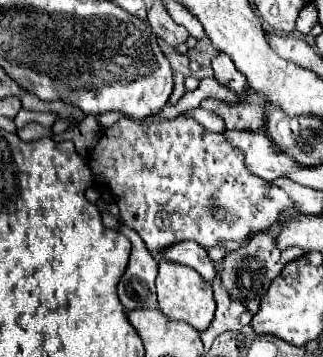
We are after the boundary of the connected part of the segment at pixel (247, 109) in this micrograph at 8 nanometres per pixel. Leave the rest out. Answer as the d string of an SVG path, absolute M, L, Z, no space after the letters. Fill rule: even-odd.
M248 87L247 98L235 106L229 106L219 100L203 100L201 102L201 108L213 110L223 116L225 128L251 130L251 132L259 132L263 126L263 110L265 110L263 106L265 106L265 98L257 96L257 92L250 87Z

